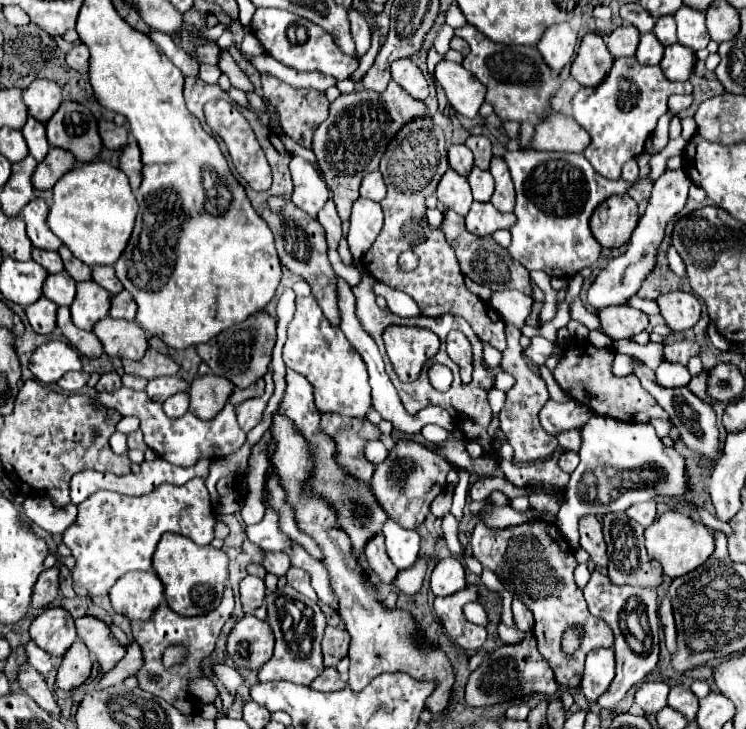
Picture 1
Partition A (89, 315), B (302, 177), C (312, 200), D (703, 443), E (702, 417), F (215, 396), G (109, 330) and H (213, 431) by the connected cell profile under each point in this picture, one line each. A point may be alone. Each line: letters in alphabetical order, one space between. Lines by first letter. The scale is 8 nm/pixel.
A
B C
D E
F
G
H

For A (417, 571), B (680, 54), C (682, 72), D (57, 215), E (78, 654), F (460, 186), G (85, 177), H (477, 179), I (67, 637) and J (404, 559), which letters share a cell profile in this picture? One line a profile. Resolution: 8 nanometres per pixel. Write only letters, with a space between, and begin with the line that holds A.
A
B C
D G
E
F
H
I
J

